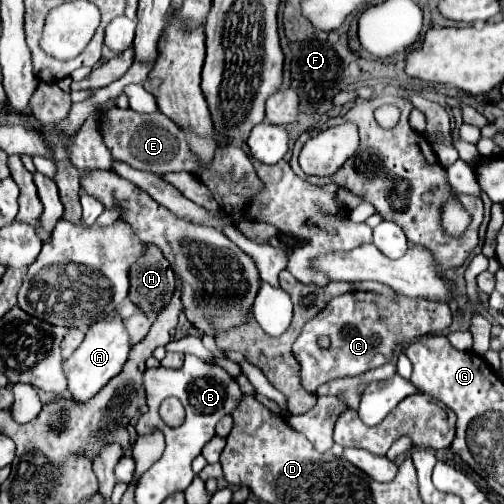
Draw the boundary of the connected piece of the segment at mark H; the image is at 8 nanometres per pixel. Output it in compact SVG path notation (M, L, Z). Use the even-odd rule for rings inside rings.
M147 245L143 257L131 267L129 299L135 305L151 305L147 311L159 313L169 305L175 291L175 273L155 245Z

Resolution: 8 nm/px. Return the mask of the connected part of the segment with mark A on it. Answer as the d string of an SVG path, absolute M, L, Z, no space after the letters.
M101 319L89 327L79 349L63 363L63 371L67 371L67 389L75 403L87 403L109 379L113 379L125 365L129 355L129 335L121 319Z

